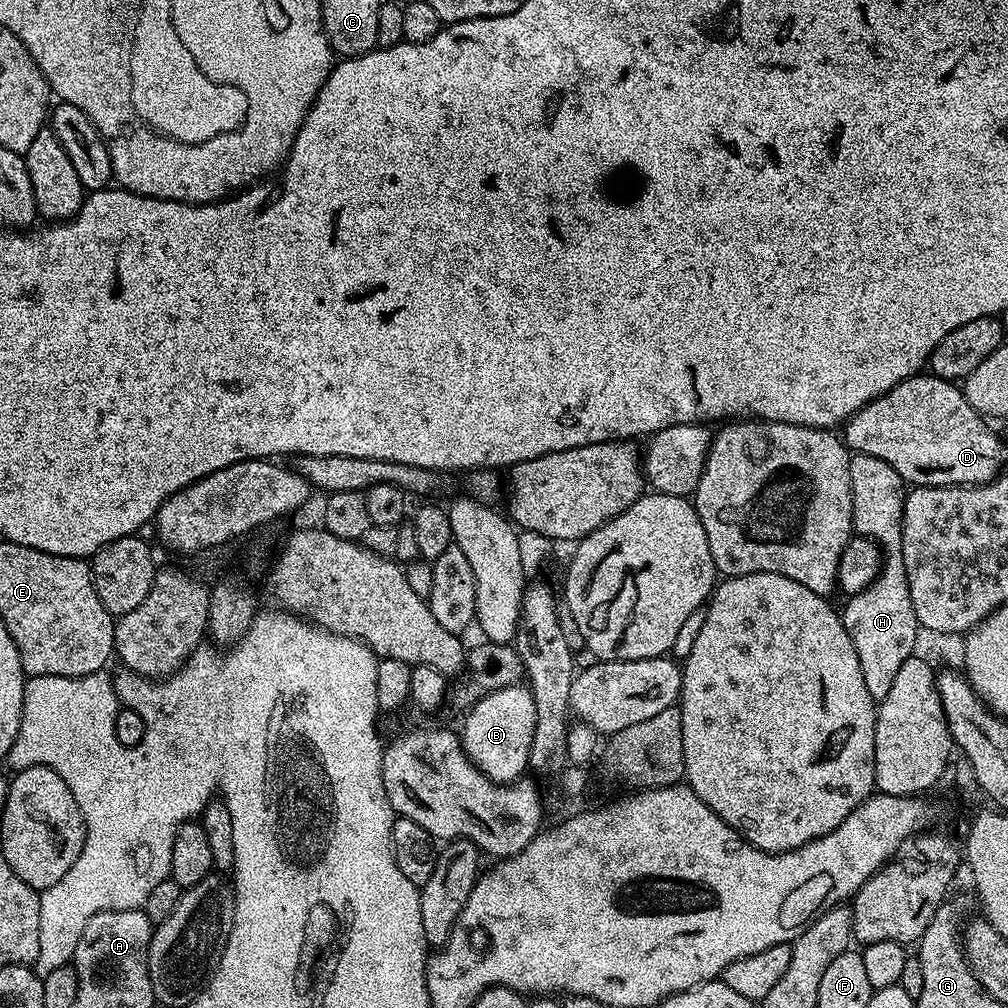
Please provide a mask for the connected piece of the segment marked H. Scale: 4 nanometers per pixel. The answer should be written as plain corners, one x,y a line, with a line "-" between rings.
856,454
852,456
850,462
850,490
852,491
852,526
859,535
876,541
880,551
884,553
884,565
878,574
878,578
874,578
874,582
870,582
870,586
866,586
866,590
859,592
857,596
847,597
848,605
842,608
842,619
846,626
846,634
850,634
850,638
854,642
854,650
858,654
858,662
862,666
862,678
866,682
866,690
870,690
870,694
878,702
882,698
886,698
886,694
890,694
890,686
894,682
898,670
902,667
902,662
906,662
906,658
910,658
917,651
916,648
916,632
918,633
918,625
916,623
916,615
914,614
914,602
910,602
910,582
906,578
906,562
902,558
902,526
904,525
904,497
906,495
906,482
898,474
898,470
894,470
894,466
890,466
890,462
882,462
882,458
874,458
870,454

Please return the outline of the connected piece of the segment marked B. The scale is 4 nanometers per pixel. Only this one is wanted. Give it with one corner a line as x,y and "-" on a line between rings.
527,687
499,688
497,692
491,692
467,709
465,716
468,717
464,720
464,732
462,731
464,752
479,772
486,774
496,784
511,784
513,780
521,779
529,771
528,755
530,742
534,742
536,711
534,698

